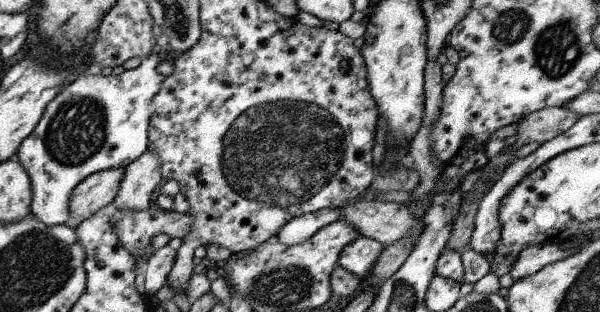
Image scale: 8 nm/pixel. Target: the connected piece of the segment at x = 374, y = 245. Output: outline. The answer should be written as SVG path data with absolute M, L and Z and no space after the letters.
M359 235L342 248L337 264L364 280L366 276L370 276L374 264L378 262L382 248L384 245L377 240Z

